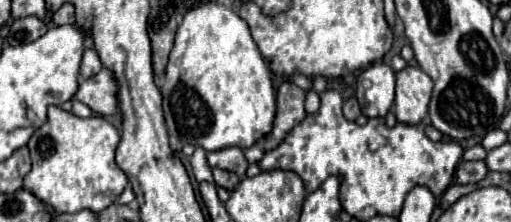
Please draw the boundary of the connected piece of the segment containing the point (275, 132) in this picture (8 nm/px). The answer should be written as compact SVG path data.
M284 81L280 83L278 91L276 91L276 103L278 103L278 109L276 109L276 117L274 117L274 127L272 131L258 139L256 145L244 149L244 155L250 163L254 161L260 161L260 157L268 151L268 149L274 149L276 145L280 145L280 141L286 137L286 133L290 129L294 129L296 125L300 125L304 119L306 119L306 109L304 109L304 89L296 87L294 83L290 81Z

